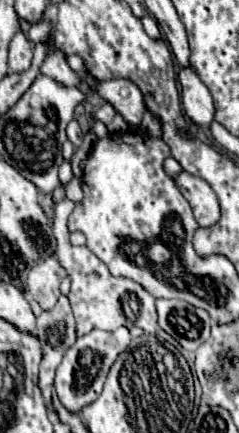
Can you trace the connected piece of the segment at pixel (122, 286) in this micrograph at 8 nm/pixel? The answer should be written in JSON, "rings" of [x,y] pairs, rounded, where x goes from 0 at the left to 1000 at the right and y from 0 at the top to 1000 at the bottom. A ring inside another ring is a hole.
{"rings":[[[276,457],[243,467],[234,476],[234,503],[226,503],[226,550],[234,550],[234,591],[251,610],[276,619],[285,637],[301,642],[301,665],[293,665],[293,702],[310,734],[326,744],[326,776],[368,771],[393,758],[418,762],[485,762],[494,753],[577,753],[603,767],[644,767],[653,762],[653,711],[644,697],[653,688],[628,684],[577,651],[544,642],[477,642],[444,610],[402,596],[360,568],[301,568],[285,554],[285,499],[310,485],[310,471]]]}

